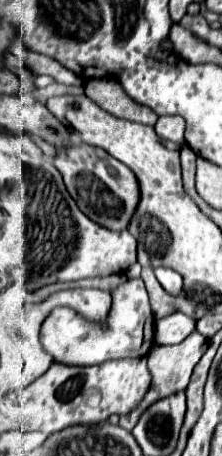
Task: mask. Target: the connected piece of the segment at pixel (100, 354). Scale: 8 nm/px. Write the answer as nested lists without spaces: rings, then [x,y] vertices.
[[[129,279],[113,291],[113,307],[107,317],[109,329],[99,331],[95,325],[87,323],[83,317],[73,313],[71,309],[55,309],[41,327],[41,345],[53,357],[55,363],[61,365],[99,365],[109,359],[121,357],[145,357],[153,341],[145,337],[145,323],[153,323],[153,313],[149,307],[149,297],[143,285],[143,279]]]

